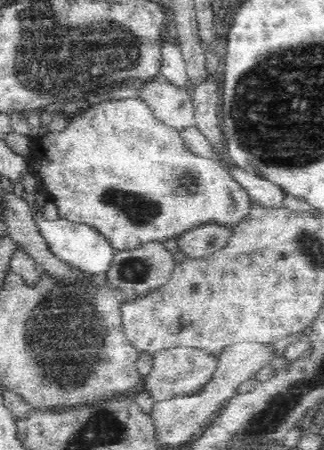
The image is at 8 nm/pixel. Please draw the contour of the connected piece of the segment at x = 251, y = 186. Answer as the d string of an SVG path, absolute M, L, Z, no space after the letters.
M235 165L229 167L229 172L249 193L251 200L265 208L283 207L283 200L287 194L278 184L257 176L252 170L247 172Z

